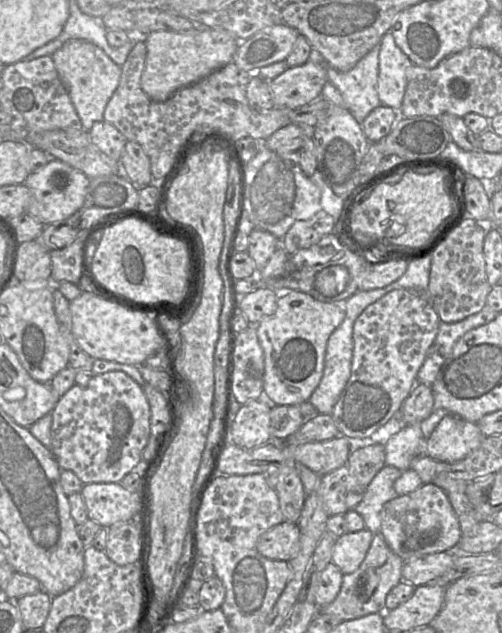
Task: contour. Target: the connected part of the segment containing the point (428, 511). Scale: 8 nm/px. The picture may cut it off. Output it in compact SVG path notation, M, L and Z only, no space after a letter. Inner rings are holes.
M423 483L415 491L388 501L380 517L380 533L404 562L432 553L457 552L462 537L460 524L447 494L434 483Z

